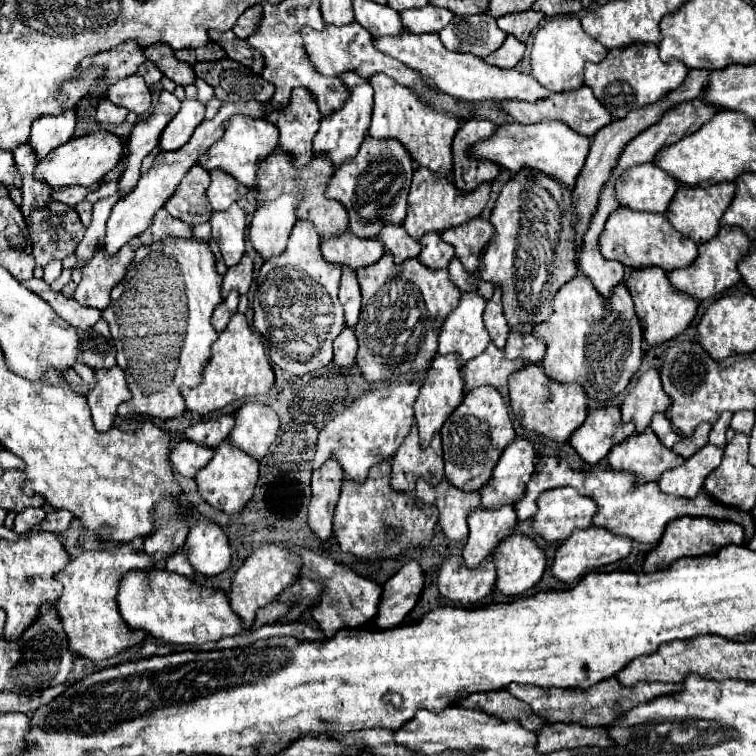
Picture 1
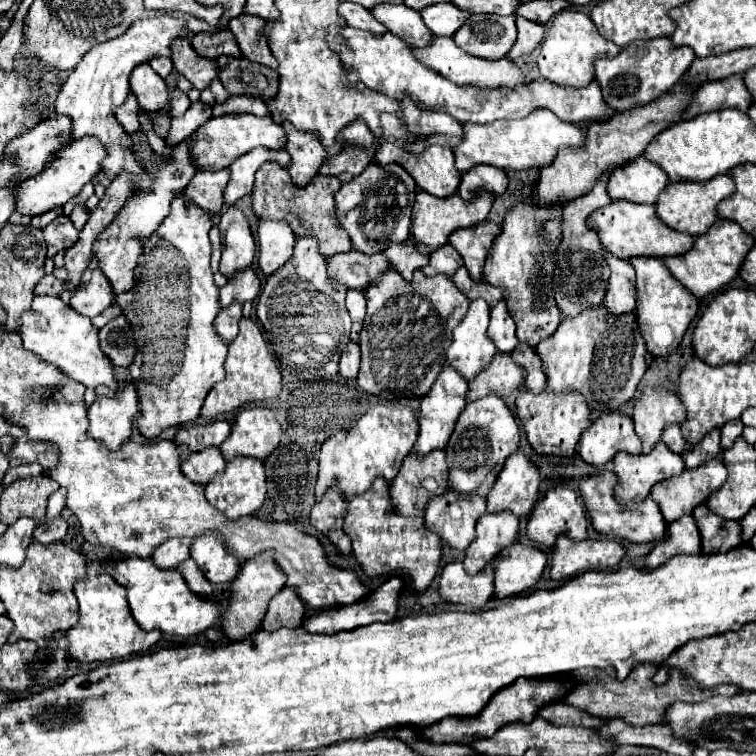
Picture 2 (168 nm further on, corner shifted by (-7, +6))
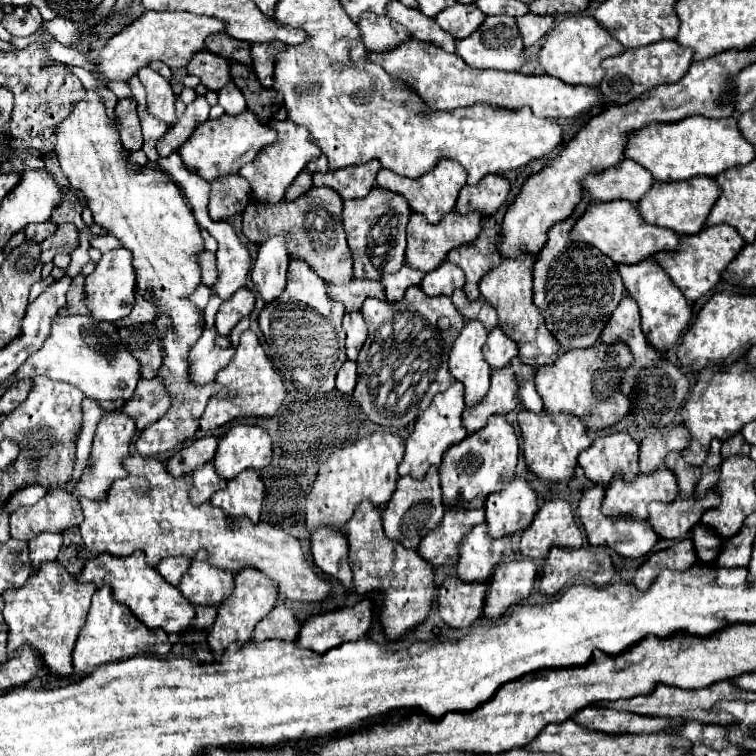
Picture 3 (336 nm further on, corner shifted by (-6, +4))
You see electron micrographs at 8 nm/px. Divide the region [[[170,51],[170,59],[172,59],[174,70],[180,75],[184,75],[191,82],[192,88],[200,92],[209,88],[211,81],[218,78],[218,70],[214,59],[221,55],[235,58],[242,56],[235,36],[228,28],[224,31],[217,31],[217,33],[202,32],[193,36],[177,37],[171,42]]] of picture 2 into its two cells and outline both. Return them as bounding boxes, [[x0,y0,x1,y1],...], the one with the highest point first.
[[189,28,242,60],[170,36,218,92]]

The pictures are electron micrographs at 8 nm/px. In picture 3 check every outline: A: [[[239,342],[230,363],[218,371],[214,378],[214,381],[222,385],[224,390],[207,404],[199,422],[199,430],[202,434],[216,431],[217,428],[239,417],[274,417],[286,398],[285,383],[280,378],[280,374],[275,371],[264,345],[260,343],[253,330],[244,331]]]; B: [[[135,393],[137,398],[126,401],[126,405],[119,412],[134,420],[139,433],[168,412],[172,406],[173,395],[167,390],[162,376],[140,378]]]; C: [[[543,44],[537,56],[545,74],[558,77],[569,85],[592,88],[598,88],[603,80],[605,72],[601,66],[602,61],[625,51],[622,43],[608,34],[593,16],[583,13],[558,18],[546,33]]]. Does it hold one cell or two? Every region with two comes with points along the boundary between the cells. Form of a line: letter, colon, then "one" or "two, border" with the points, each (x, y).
A: one
B: one
C: one

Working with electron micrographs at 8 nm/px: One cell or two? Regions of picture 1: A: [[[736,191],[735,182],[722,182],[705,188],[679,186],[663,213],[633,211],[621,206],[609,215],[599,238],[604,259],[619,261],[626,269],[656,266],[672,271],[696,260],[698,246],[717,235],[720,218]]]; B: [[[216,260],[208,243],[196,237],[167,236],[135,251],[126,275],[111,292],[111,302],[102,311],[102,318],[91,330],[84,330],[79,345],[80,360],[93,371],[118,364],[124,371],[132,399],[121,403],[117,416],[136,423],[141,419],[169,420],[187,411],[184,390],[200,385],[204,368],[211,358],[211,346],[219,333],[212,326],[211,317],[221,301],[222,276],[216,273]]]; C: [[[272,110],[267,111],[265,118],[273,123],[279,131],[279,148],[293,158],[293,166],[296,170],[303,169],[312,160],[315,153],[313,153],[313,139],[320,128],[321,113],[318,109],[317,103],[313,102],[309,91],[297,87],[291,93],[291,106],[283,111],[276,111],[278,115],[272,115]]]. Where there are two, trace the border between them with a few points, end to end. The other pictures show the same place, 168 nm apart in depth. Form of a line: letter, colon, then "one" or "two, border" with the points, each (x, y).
A: two, border (665, 214), (667, 220), (676, 230), (697, 244)
B: two, border (102, 318), (107, 322), (109, 333), (116, 349), (117, 363)
C: one

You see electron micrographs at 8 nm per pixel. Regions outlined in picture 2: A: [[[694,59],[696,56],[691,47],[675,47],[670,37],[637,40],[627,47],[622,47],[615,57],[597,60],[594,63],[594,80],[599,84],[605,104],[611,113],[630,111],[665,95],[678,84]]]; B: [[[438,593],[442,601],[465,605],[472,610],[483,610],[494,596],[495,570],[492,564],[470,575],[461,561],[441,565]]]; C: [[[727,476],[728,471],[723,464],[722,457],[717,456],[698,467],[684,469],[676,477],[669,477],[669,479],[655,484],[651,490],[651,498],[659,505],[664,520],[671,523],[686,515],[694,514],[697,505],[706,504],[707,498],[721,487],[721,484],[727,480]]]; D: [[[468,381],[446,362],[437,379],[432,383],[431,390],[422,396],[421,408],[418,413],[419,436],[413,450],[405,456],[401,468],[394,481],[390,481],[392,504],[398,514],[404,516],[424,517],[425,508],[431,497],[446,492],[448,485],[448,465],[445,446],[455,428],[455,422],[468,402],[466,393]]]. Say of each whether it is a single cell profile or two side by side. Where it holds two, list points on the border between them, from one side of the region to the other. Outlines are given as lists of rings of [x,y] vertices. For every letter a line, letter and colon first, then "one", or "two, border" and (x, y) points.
A: one
B: one
C: one
D: two, border (413, 449), (419, 456), (423, 456), (430, 450), (443, 449)

